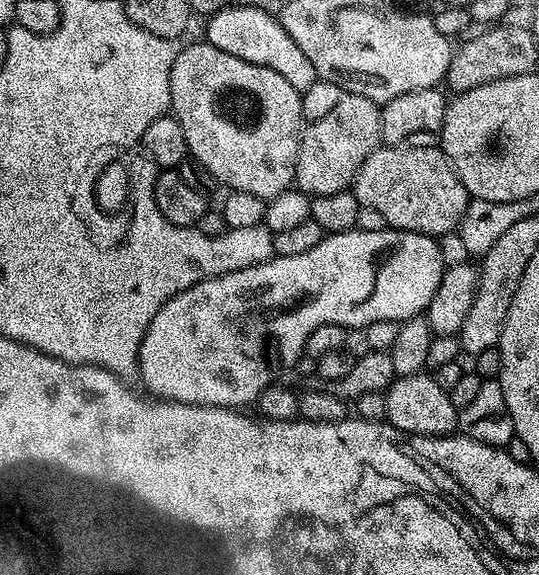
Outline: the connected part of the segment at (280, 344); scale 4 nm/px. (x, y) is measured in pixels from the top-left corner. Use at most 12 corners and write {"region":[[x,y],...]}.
{"region":[[387,227],[203,280],[139,383],[243,409],[318,326],[427,313],[439,243]]}

